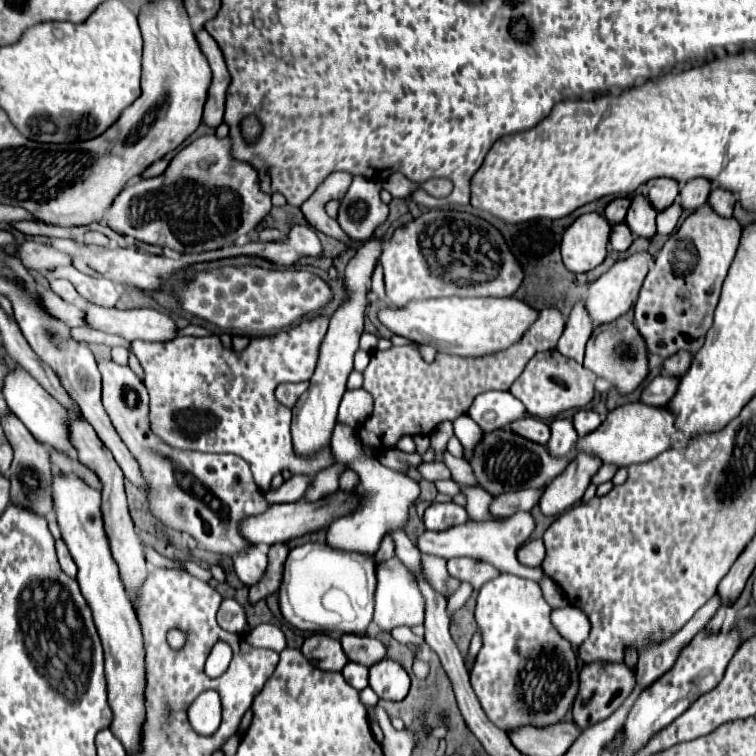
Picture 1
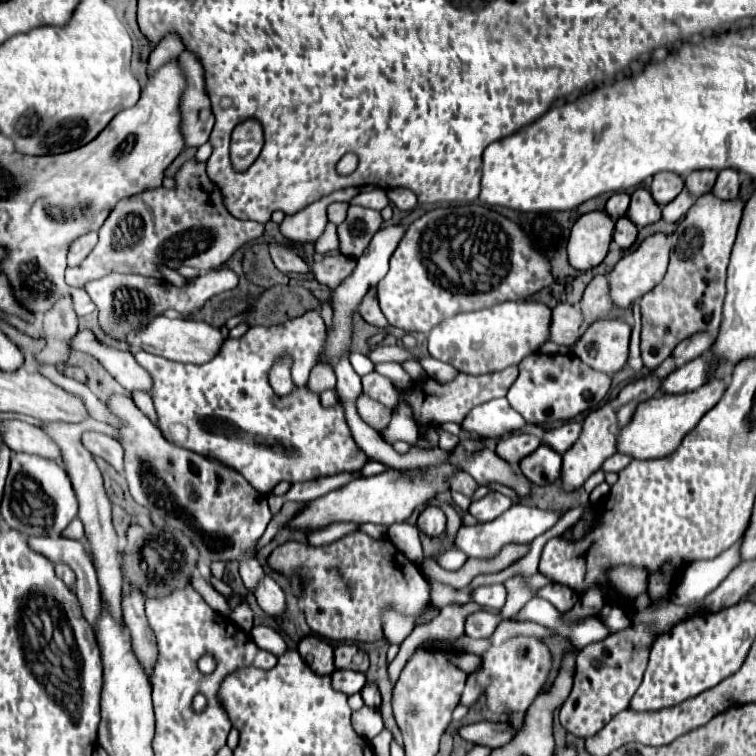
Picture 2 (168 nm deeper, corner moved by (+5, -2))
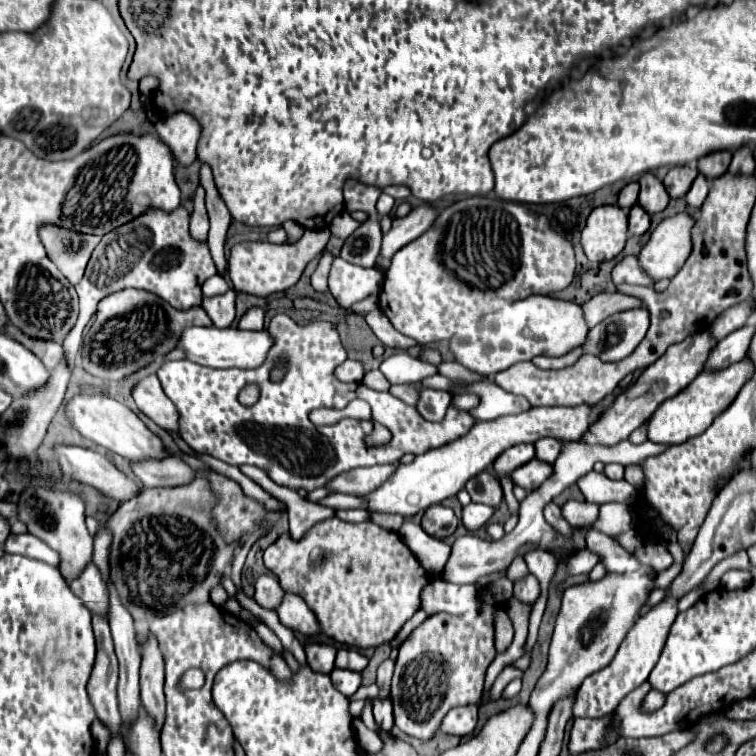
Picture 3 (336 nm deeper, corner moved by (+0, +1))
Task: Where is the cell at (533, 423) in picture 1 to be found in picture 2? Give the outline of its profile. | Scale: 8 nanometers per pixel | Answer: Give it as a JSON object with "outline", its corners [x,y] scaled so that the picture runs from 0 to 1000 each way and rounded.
{"outline":[[[677,571],[672,577],[667,577],[659,590],[656,598],[659,603],[664,603],[669,611],[675,614],[685,614],[693,603],[698,603],[701,598],[706,598],[712,593],[712,587],[717,587],[717,582],[706,574],[696,574],[696,571]]]}

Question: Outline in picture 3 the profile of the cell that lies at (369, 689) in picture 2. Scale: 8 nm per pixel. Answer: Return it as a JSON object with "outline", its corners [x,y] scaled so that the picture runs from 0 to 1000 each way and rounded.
{"outline":[[[493,925],[493,946],[496,946],[496,956],[504,967],[517,967],[520,962],[520,938],[517,938],[517,927],[515,925]]]}

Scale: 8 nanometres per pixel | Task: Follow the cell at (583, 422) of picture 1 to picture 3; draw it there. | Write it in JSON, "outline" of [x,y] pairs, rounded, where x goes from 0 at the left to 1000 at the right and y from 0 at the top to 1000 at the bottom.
{"outline":[[[731,578],[713,581],[708,586],[708,607],[731,615],[734,612],[734,604],[739,602],[739,594],[742,594],[742,586],[737,581],[731,581]]]}

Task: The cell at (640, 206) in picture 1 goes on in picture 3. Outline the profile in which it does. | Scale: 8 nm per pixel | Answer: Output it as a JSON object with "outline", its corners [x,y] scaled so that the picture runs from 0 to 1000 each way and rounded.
{"outline":[[[853,229],[845,237],[848,242],[848,255],[845,255],[845,271],[851,271],[851,276],[856,276],[858,284],[872,282],[882,274],[885,269],[885,255],[877,247],[877,242],[864,231],[864,229]]]}

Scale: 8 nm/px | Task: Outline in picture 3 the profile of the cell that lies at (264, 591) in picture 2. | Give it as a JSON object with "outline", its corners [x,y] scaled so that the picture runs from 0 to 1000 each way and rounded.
{"outline":[[[377,784],[374,798],[366,806],[366,813],[369,813],[369,821],[385,835],[396,835],[406,843],[425,837],[425,827],[417,811],[406,803],[406,798],[396,787]]]}

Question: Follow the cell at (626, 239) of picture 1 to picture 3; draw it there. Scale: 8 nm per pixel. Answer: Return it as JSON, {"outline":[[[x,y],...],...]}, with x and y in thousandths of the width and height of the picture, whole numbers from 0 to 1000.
{"outline":[[[840,269],[832,282],[832,306],[837,311],[851,311],[858,303],[858,298],[861,298],[861,290],[858,290],[856,279],[845,269]]]}

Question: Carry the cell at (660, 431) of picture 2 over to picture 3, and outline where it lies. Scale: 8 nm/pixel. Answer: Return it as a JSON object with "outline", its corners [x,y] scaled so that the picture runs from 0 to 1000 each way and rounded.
{"outline":[[[991,472],[964,483],[964,488],[925,493],[898,522],[882,528],[869,538],[858,560],[858,583],[893,589],[893,586],[906,586],[909,581],[930,573],[946,557],[946,552],[954,549],[956,541],[962,541],[972,530],[980,512],[993,501],[996,493],[999,493],[999,485]]]}

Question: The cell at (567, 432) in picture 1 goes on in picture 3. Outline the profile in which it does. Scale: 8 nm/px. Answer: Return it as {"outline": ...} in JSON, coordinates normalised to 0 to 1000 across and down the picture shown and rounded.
{"outline":[[[702,607],[697,615],[681,620],[681,626],[676,626],[676,636],[687,644],[692,644],[694,649],[705,649],[710,647],[726,628],[731,626],[731,618],[718,612],[718,610],[708,610]]]}

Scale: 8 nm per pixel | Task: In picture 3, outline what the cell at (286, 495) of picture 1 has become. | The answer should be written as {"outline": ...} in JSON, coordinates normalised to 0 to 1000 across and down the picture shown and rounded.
{"outline":[[[496,615],[485,620],[464,620],[459,626],[451,626],[433,642],[440,652],[462,652],[462,655],[485,655],[501,647],[517,626],[522,626],[522,615]]]}

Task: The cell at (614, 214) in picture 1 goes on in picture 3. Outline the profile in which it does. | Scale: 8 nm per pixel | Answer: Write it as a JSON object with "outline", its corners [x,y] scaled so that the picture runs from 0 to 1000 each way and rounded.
{"outline":[[[843,239],[829,242],[819,255],[819,271],[824,276],[835,276],[843,269],[843,258],[845,258],[845,242]]]}

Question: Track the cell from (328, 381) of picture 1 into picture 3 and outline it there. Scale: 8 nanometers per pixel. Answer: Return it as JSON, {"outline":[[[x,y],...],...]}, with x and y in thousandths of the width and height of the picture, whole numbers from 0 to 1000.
{"outline":[[[554,271],[541,284],[530,290],[520,290],[520,303],[507,311],[504,337],[507,337],[507,353],[517,345],[517,340],[536,327],[544,316],[557,313],[578,290],[578,279],[570,271]]]}

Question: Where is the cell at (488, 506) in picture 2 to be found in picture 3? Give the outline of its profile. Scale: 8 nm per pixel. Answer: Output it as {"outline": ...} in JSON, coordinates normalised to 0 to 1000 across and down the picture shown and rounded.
{"outline":[[[620,665],[618,671],[612,671],[612,694],[620,700],[620,702],[631,702],[634,697],[639,697],[649,681],[655,679],[655,673],[644,671],[644,668],[634,668],[634,665]]]}

